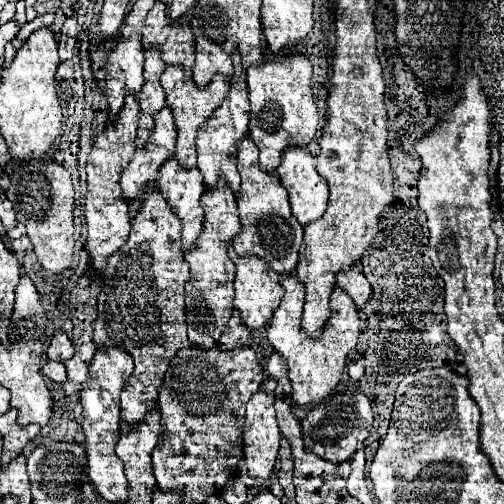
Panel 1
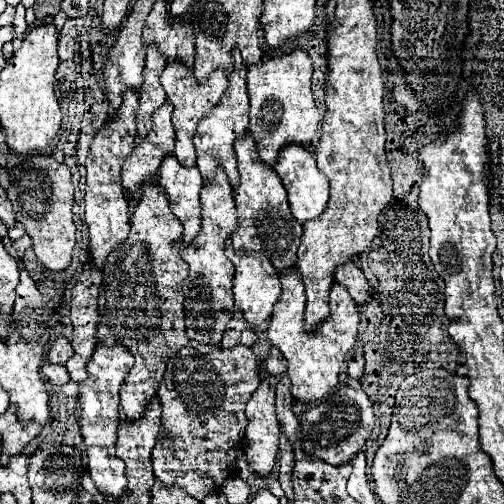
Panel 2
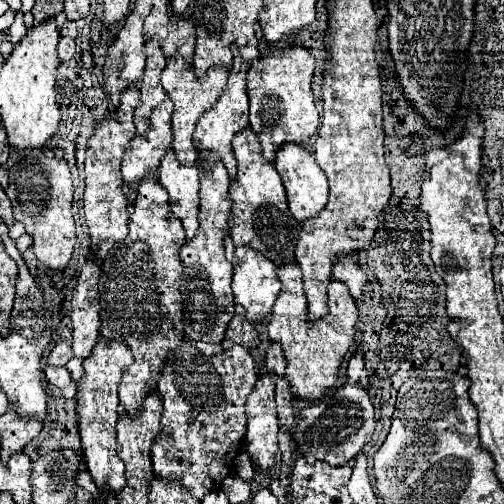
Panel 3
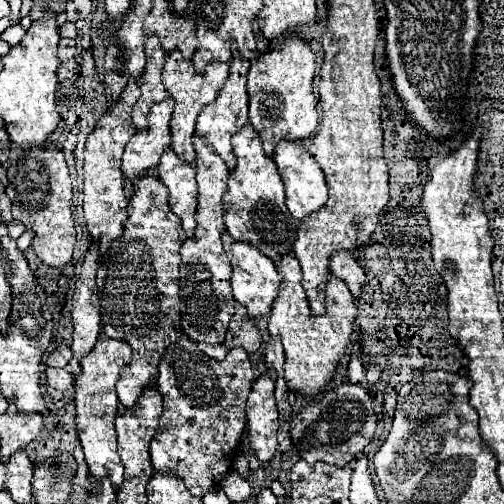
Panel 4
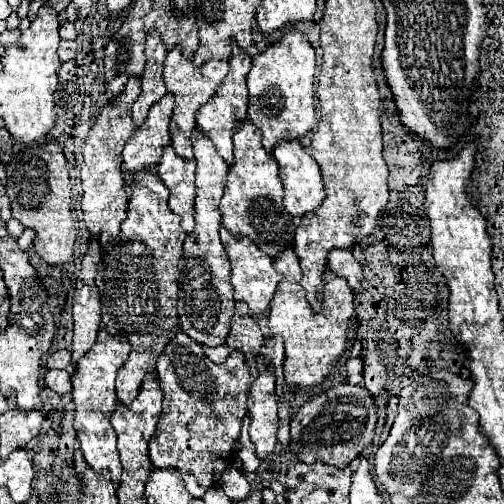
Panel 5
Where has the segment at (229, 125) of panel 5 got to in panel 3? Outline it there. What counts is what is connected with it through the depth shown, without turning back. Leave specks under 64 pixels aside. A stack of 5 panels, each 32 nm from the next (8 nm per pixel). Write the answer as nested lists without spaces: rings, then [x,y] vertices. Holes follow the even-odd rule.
[[[236,52],[234,56],[234,64],[230,70],[230,78],[228,84],[220,96],[220,100],[202,114],[202,118],[196,124],[196,132],[194,132],[194,144],[198,148],[198,168],[202,172],[208,172],[210,162],[204,158],[202,150],[210,150],[214,152],[226,166],[230,180],[236,180],[236,158],[234,158],[234,150],[232,150],[232,138],[236,134],[240,134],[244,128],[248,128],[248,94],[246,94],[246,72],[248,72],[248,62],[242,60],[240,52]]]

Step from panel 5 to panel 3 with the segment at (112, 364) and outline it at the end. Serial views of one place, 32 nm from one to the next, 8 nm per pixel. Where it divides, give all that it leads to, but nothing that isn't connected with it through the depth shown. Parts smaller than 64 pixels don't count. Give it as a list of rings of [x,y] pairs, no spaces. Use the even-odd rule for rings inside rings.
[[[104,338],[98,340],[92,354],[84,360],[86,376],[78,380],[78,430],[84,446],[84,458],[88,472],[92,474],[94,484],[100,490],[108,490],[118,496],[118,492],[126,484],[124,462],[116,456],[116,422],[118,422],[118,384],[124,376],[124,368],[132,366],[132,352],[128,346],[114,342],[108,344]]]

